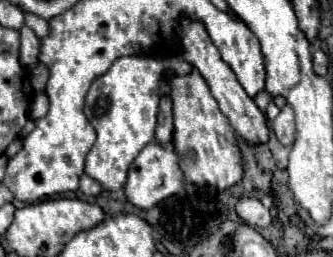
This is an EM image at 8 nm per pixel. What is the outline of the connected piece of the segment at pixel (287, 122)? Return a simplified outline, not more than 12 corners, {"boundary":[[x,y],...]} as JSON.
{"boundary":[[281,108],[271,128],[281,144],[295,140],[295,114]]}

